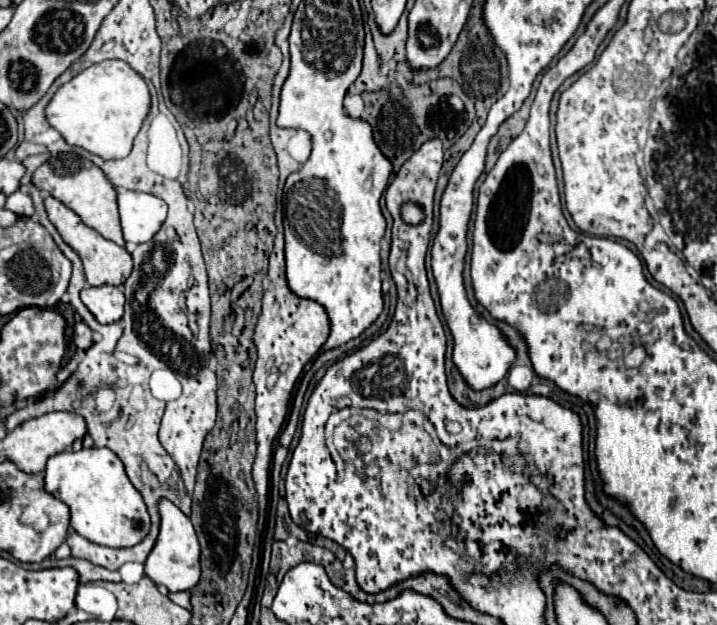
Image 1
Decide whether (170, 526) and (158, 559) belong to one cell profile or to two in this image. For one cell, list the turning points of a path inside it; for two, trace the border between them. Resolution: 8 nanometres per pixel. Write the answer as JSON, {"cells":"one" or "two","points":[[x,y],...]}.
{"cells":"one","points":[[165,543]]}

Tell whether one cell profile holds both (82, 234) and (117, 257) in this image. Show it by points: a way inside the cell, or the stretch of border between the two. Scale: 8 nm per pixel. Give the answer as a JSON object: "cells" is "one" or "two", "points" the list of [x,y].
{"cells":"one","points":[[100,243]]}

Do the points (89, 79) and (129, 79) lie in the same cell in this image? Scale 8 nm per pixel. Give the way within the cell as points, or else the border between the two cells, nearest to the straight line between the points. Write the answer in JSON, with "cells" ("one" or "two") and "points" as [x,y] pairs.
{"cells":"one","points":[[107,87]]}

